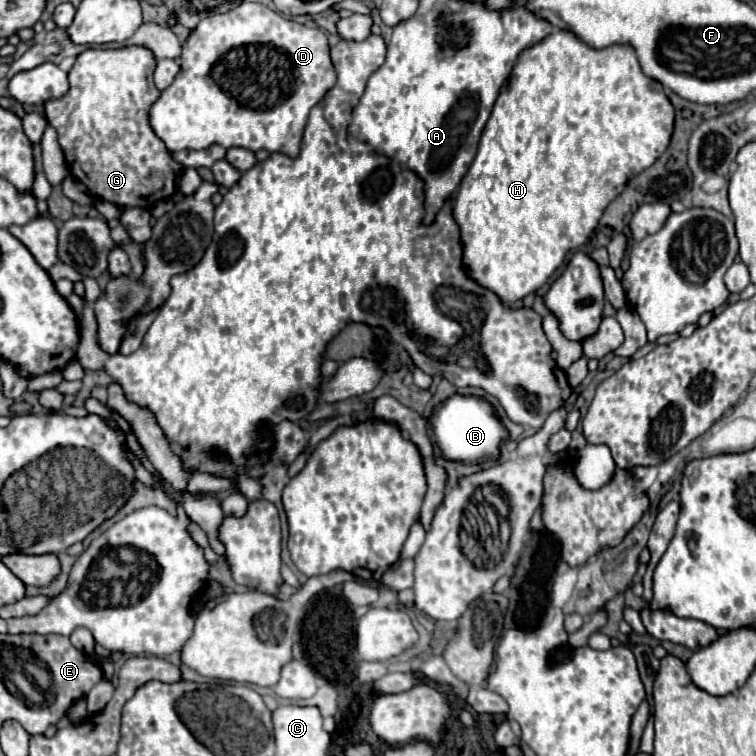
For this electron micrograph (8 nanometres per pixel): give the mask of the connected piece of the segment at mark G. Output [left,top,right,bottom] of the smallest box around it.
[45,45,183,209]

